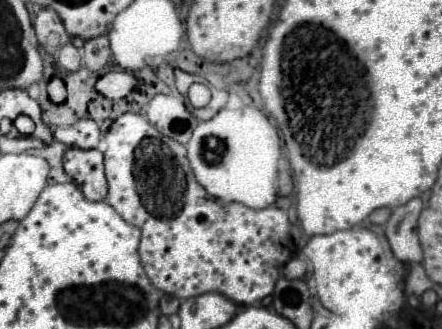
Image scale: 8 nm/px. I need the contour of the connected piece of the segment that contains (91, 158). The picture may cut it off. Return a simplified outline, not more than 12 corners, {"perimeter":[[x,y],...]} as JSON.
{"perimeter":[[67,150],[63,168],[87,200],[105,200],[99,150]]}

